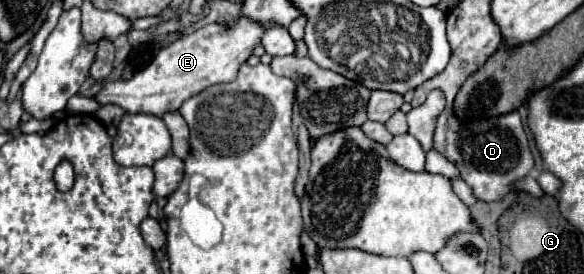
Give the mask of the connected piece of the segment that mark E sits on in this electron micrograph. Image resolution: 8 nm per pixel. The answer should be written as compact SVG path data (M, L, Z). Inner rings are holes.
M242 17L236 19L232 29L218 23L206 25L190 35L178 37L168 47L162 47L152 63L138 71L130 81L106 81L94 99L100 105L120 105L128 113L164 115L166 111L178 111L190 95L216 83L234 81L238 67L252 55L252 49L260 43L264 31L266 29L258 27L258 23L250 23L250 19Z

